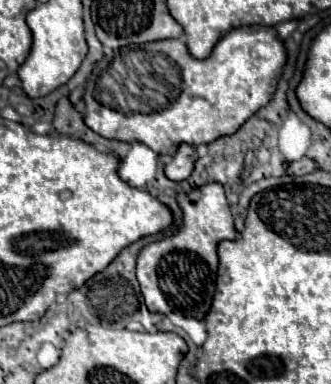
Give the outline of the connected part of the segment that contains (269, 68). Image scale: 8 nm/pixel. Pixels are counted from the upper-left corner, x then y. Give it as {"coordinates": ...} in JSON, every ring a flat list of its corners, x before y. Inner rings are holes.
{"coordinates":[[255,25,255,27,249,27,249,31,245,29,233,29,229,31,213,49,213,53,207,57,207,59,195,59,189,51,187,51,187,45,183,39,165,39,165,41,153,41,153,43,145,43,145,45,131,45,131,47,125,47,125,49,119,49,119,51,113,51,111,55,107,55,103,61,99,61,91,73,91,77,87,79,87,91,85,91,85,103,87,103,87,109,85,109,85,125,89,129,93,129,95,133,99,133,101,137,107,137,107,139,119,139,119,141,127,141,127,143,133,143,133,141,139,141,139,143,145,143,147,147,151,147,155,153,159,155,173,155,177,151,177,147,181,143,189,143,189,145,201,145,201,143,211,143,223,135,233,135,249,117,253,117,261,107,265,107,265,103,269,103,269,99,273,97,273,87,277,87,277,81,281,77,281,71,287,63,287,49,285,49,285,43,279,39,275,27,261,27,261,25],[143,89,155,89,155,93,159,93,159,99,151,99,149,95,145,95]]}

